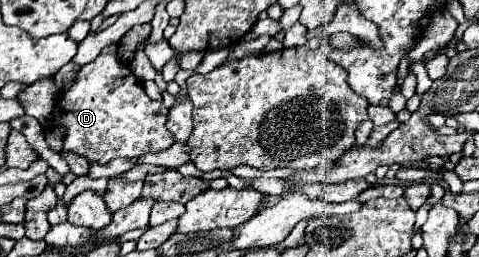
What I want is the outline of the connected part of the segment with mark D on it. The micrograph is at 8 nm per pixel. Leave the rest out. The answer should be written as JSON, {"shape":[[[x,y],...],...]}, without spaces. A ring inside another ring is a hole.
{"shape":[[[106,49],[94,61],[82,65],[72,87],[60,95],[54,123],[66,129],[64,151],[74,151],[88,161],[108,163],[116,157],[138,157],[168,149],[174,137],[166,129],[166,113],[164,103],[148,99],[140,79],[116,57],[116,51]]]}

